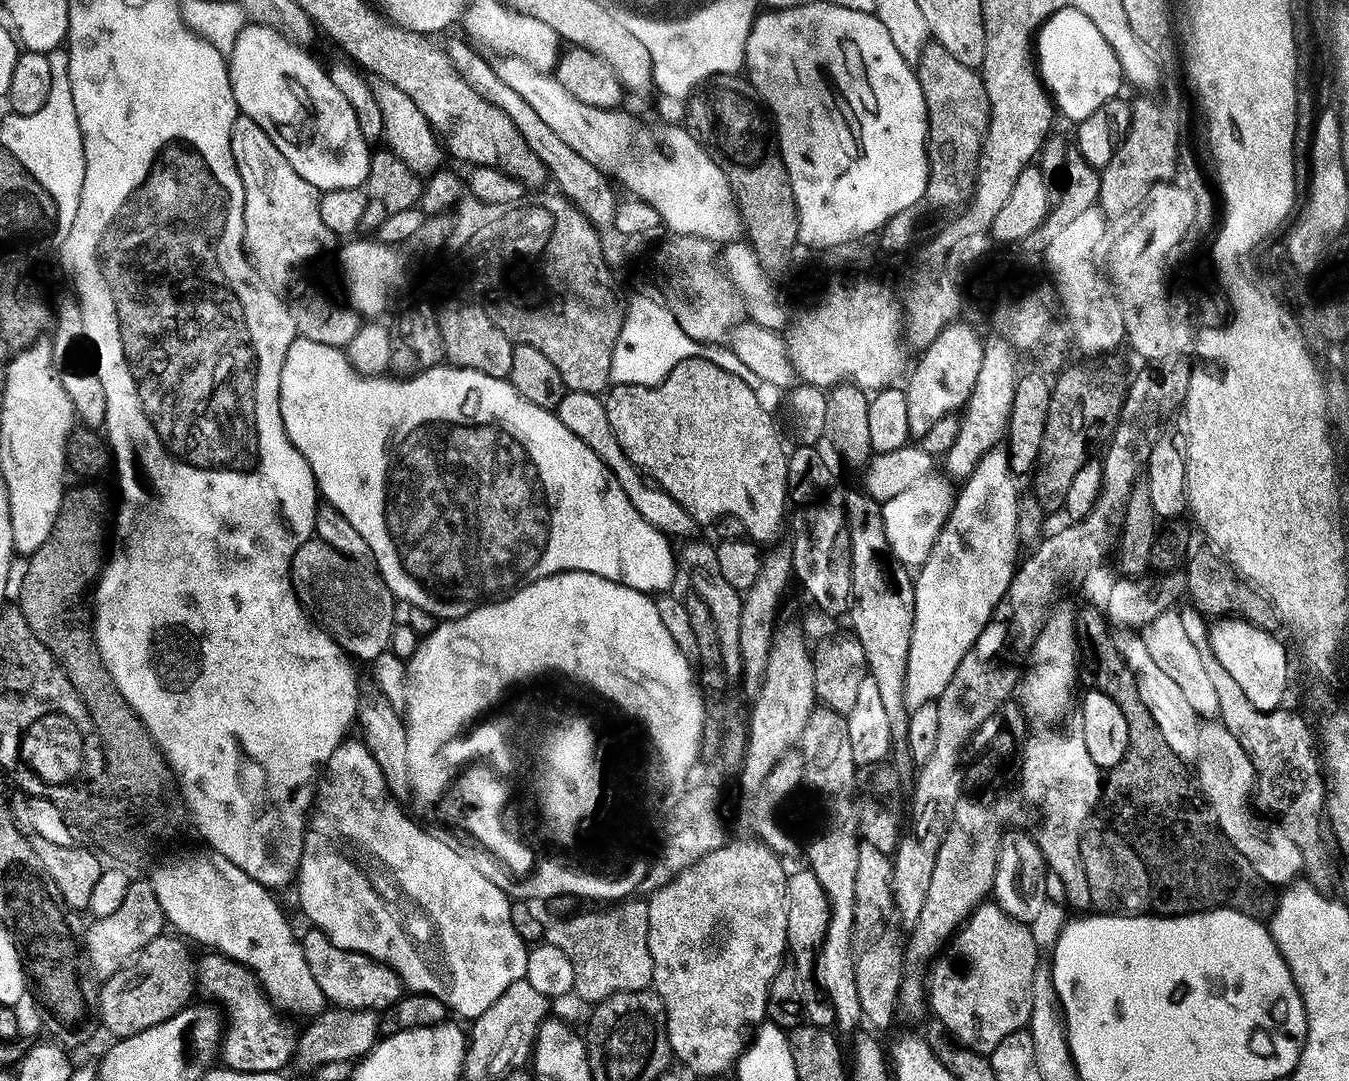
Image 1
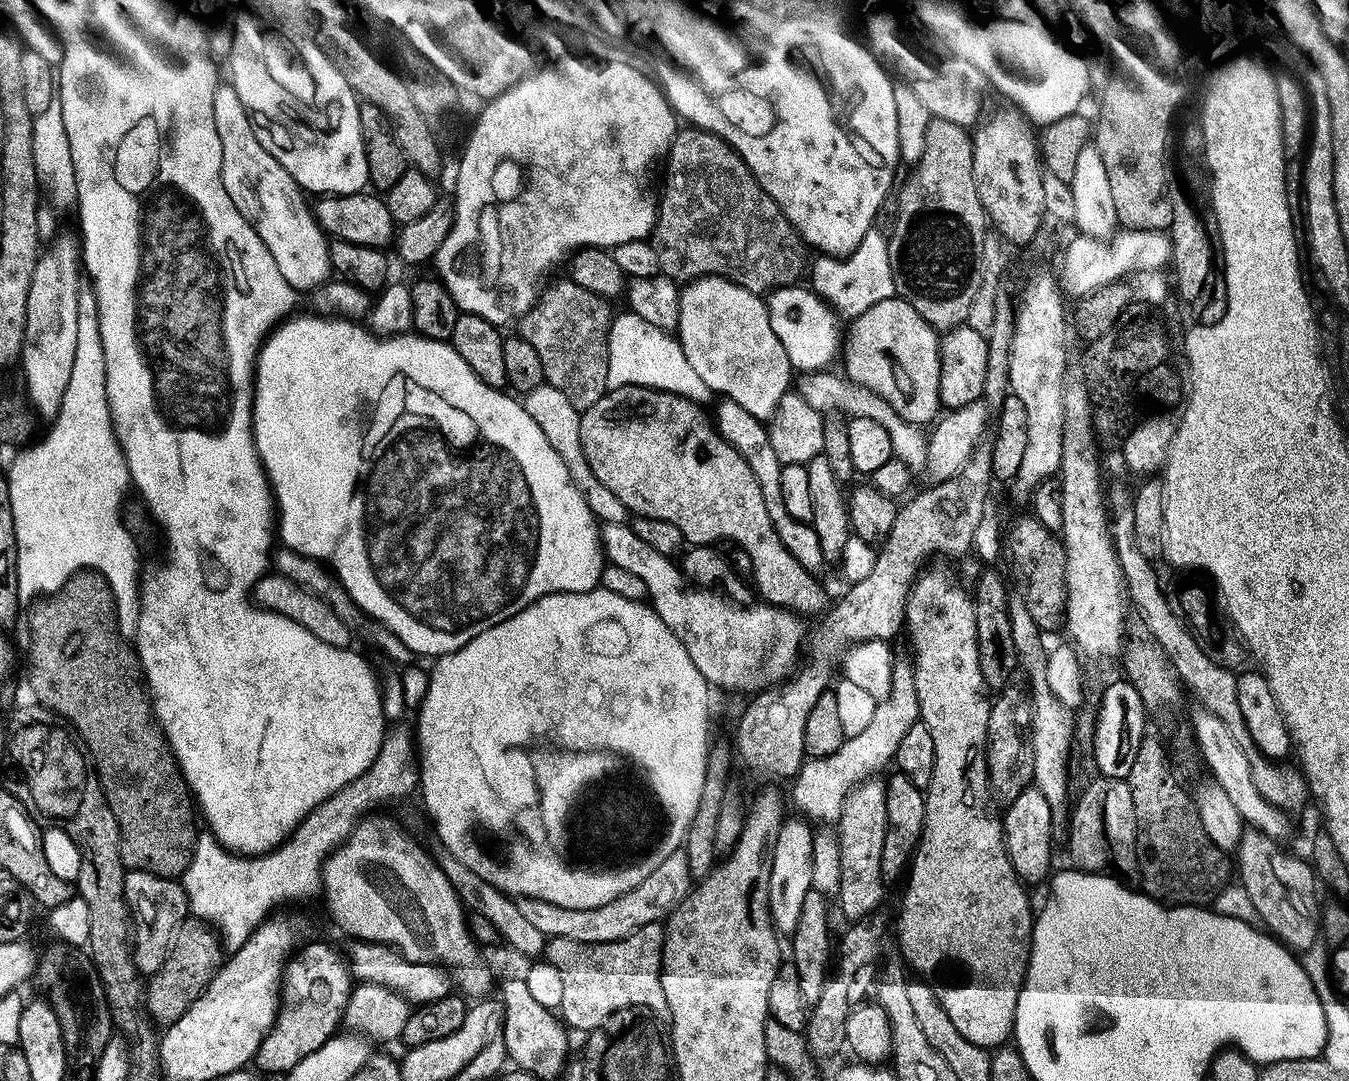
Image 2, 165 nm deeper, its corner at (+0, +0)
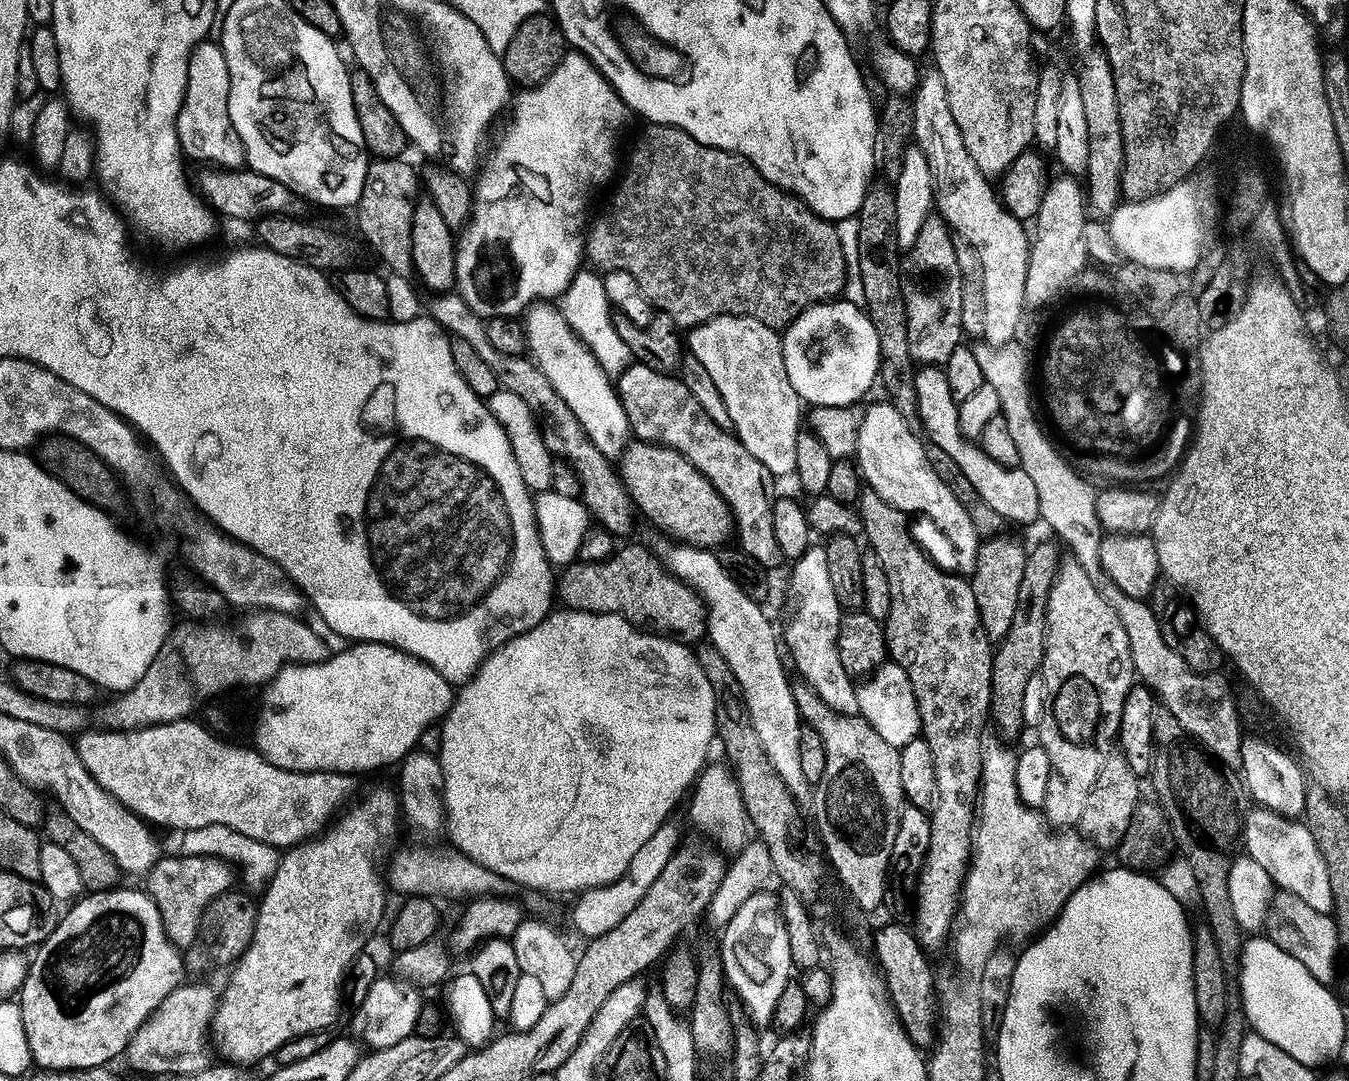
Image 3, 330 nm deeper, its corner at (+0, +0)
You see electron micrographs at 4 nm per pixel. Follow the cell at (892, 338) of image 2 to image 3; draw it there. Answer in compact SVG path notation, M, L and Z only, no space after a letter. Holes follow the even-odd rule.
M924 366L915 373L916 393L920 403L920 424L928 431L927 439L942 447L950 457L954 458L957 466L966 474L976 495L1009 525L1032 524L1040 520L1040 506L1038 504L1038 489L1026 470L1007 468L994 458L987 456L979 443L973 442L962 434L958 412L960 406L950 394L950 382L946 382L946 374L939 367Z

